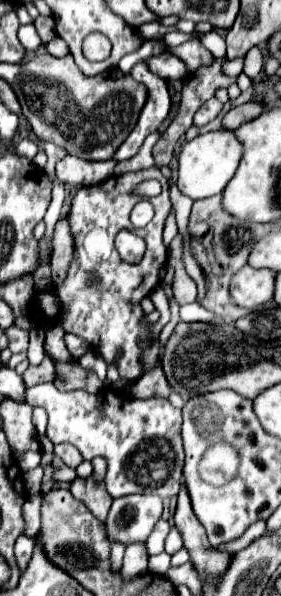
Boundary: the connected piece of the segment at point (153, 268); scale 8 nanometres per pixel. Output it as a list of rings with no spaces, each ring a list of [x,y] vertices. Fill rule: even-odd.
[[[147,168],[137,172],[127,172],[121,176],[111,176],[101,184],[95,186],[83,186],[77,190],[77,194],[71,200],[71,208],[67,212],[67,222],[73,236],[73,248],[75,256],[69,264],[65,284],[51,286],[43,292],[35,292],[31,300],[31,318],[49,326],[61,324],[65,332],[73,332],[89,342],[89,346],[101,354],[107,362],[113,362],[115,356],[121,352],[121,368],[119,374],[123,378],[135,380],[141,376],[141,364],[139,356],[143,350],[137,346],[137,338],[145,336],[149,338],[147,324],[141,324],[143,310],[139,302],[151,294],[151,290],[159,282],[159,268],[167,262],[167,248],[163,244],[163,226],[171,212],[171,200],[169,200],[169,184],[167,178],[159,172],[159,168]],[[147,178],[157,178],[163,186],[161,194],[155,198],[147,198],[153,208],[155,216],[151,220],[151,226],[145,226],[141,230],[133,228],[129,222],[129,214],[133,206],[143,200],[139,196],[131,196],[131,188]],[[119,230],[131,230],[133,234],[141,236],[147,244],[145,256],[137,264],[125,262],[119,252],[115,250],[115,236]],[[97,274],[101,278],[99,286],[89,286],[89,276]]]

